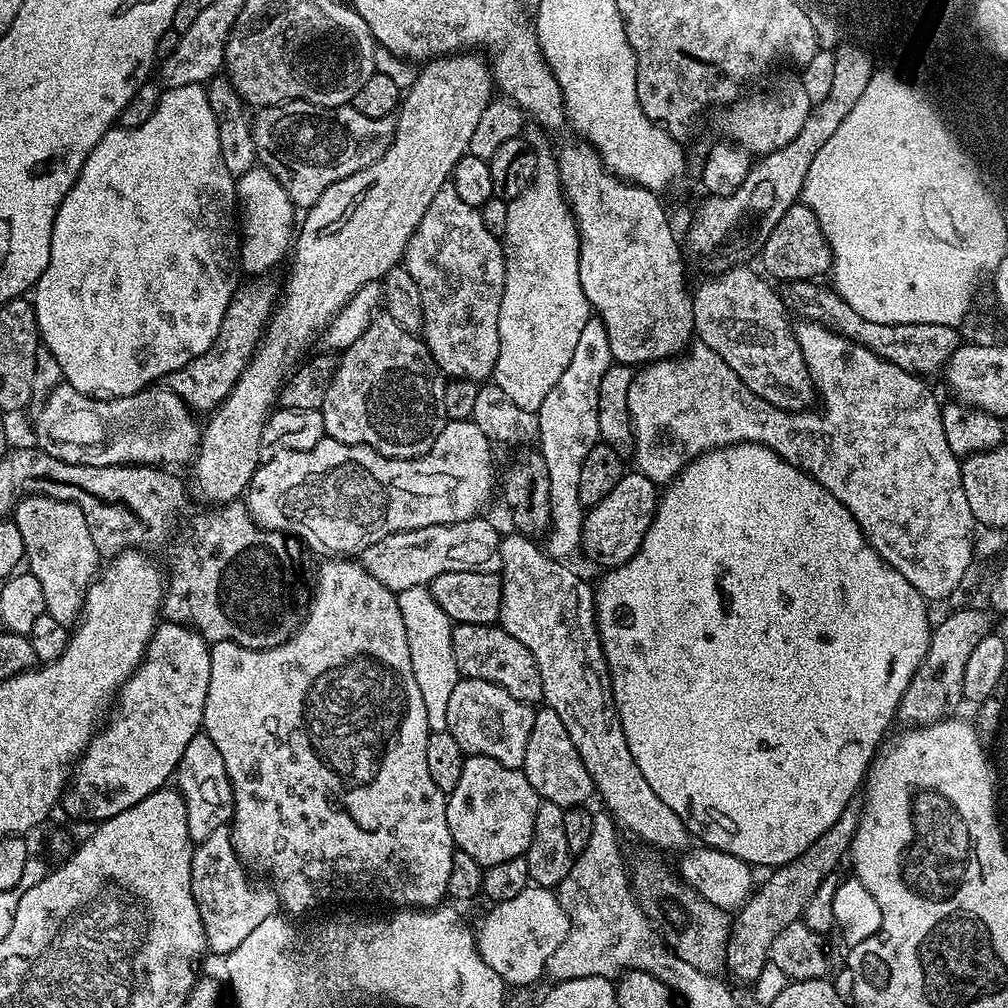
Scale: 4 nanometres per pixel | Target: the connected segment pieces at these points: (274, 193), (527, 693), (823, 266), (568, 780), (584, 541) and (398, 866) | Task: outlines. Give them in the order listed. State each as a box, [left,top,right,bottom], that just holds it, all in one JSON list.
[[236,166,298,278],[452,624,543,706],[758,202,832,281],[522,706,594,808],[580,470,658,569],[202,558,454,913]]

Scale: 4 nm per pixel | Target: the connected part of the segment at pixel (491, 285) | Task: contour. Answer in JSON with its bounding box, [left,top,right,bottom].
[403,182,504,382]

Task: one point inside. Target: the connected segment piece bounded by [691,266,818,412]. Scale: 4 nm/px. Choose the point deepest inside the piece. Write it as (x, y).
(737, 314)

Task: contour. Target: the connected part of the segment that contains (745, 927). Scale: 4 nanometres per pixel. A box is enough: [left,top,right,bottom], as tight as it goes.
[725,796,863,984]

